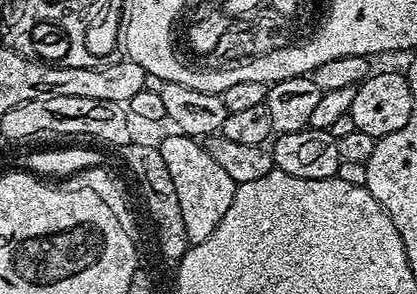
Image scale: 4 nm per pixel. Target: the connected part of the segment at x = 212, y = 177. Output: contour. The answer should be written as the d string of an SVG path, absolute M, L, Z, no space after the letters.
M170 133L157 143L161 153L161 161L165 161L165 169L169 169L169 178L173 180L173 190L177 193L177 202L181 204L181 218L185 220L185 233L192 244L205 241L217 225L221 225L221 217L233 205L236 183L213 157L209 157L206 146L198 138L189 135Z

